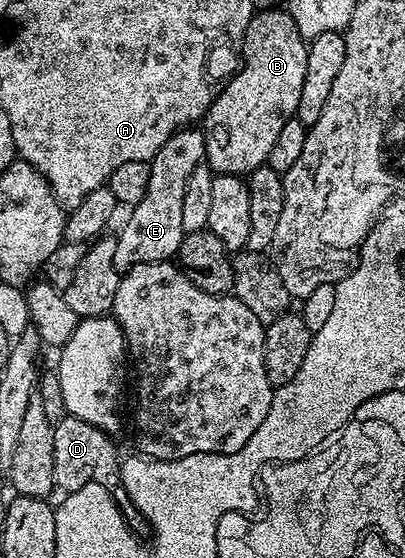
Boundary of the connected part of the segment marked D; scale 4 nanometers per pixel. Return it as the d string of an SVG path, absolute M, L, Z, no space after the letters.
M63 416L54 423L53 432L53 480L56 487L63 492L70 492L77 488L85 488L85 484L101 484L105 487L112 485L111 481L118 479L121 474L121 454L115 451L112 435L98 430L93 424L85 420L77 420L70 416Z

